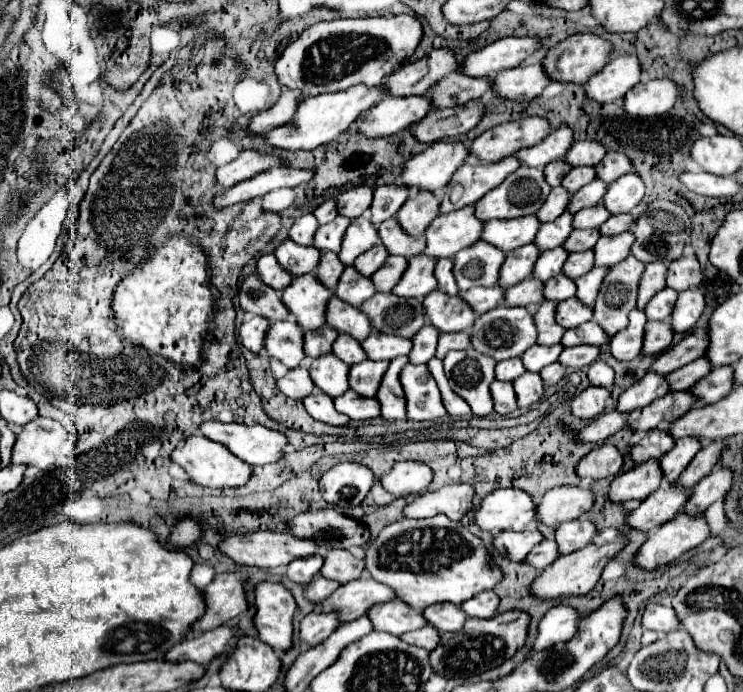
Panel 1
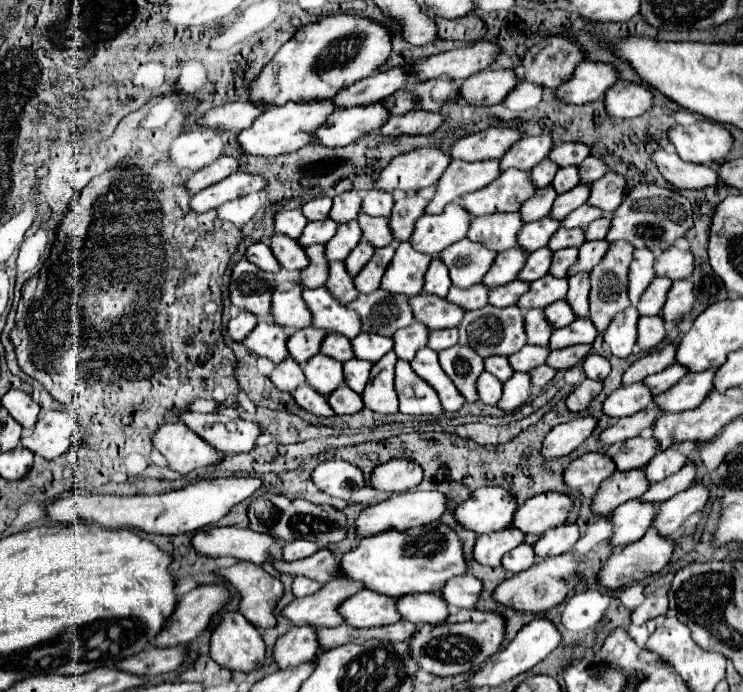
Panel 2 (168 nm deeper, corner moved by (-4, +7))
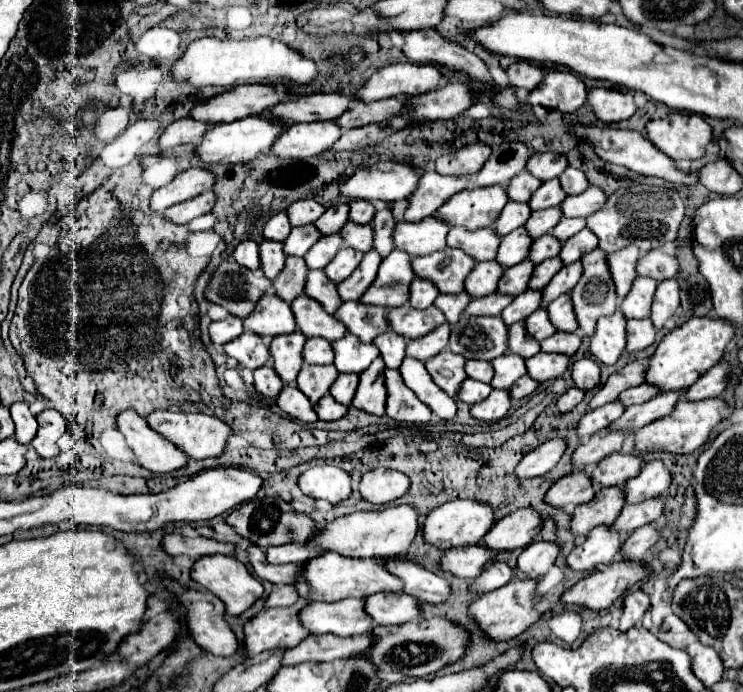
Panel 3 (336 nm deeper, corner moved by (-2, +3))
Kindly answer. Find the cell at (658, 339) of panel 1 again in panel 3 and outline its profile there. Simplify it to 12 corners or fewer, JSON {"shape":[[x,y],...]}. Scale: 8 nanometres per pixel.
{"shape":[[652,320],[626,322],[626,350],[640,352],[654,342]]}

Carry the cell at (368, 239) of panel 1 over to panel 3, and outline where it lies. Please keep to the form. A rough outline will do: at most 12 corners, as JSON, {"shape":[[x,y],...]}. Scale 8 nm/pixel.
{"shape":[[340,234],[322,236],[306,254],[310,270],[326,268],[340,250]]}

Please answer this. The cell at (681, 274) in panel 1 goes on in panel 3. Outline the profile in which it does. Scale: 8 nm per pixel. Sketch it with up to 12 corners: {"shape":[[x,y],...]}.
{"shape":[[650,250],[636,264],[638,276],[676,278],[678,260]]}

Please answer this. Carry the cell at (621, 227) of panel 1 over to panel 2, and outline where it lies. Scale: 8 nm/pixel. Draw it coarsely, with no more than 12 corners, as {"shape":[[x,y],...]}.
{"shape":[[610,216],[586,228],[586,240],[602,240],[610,230]]}

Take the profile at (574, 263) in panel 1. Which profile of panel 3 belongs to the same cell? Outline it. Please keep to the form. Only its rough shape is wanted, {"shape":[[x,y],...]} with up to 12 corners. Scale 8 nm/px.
{"shape":[[560,258],[544,260],[530,276],[528,288],[542,290],[562,268]]}

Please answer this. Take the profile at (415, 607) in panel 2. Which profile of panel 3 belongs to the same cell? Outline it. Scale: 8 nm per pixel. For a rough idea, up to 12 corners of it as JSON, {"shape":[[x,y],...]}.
{"shape":[[404,592],[364,600],[376,624],[404,624],[420,616],[420,602]]}

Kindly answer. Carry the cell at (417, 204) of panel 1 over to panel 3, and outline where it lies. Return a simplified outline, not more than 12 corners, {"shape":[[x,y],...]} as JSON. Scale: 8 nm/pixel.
{"shape":[[380,210],[372,218],[372,248],[386,258],[392,252],[394,216]]}

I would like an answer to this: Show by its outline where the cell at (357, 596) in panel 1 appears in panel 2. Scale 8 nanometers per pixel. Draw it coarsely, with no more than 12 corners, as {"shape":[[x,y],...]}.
{"shape":[[350,578],[324,584],[296,598],[284,614],[296,626],[346,624],[340,604],[364,584]]}

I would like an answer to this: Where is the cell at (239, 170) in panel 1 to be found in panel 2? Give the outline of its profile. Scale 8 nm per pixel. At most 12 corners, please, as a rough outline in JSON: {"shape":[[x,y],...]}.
{"shape":[[220,156],[188,180],[196,194],[238,170],[234,156]]}

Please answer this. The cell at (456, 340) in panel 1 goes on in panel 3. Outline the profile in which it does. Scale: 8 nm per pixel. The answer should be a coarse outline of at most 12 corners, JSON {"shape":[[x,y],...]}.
{"shape":[[448,322],[406,344],[406,356],[426,362],[448,348]]}

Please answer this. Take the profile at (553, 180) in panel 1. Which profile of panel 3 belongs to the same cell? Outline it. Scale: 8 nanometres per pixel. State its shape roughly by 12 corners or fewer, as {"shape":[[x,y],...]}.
{"shape":[[530,172],[514,176],[506,188],[514,202],[528,202],[536,186]]}

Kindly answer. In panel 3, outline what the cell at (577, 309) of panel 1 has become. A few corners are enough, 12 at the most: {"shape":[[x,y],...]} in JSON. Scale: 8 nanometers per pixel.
{"shape":[[536,310],[524,320],[526,332],[538,342],[552,336],[548,312]]}

